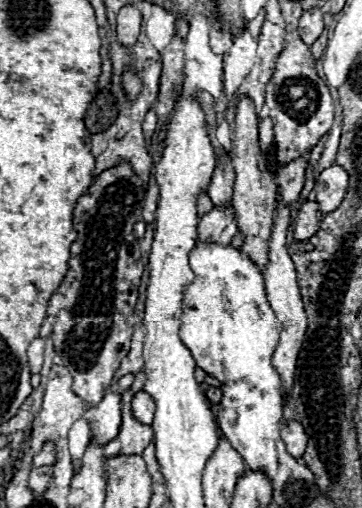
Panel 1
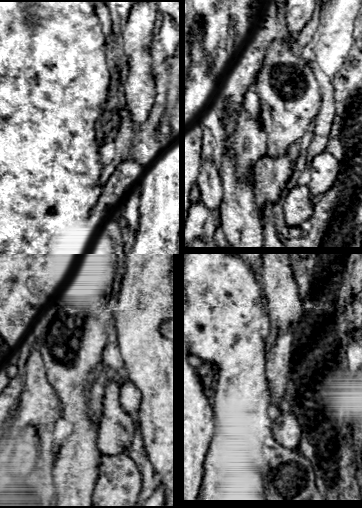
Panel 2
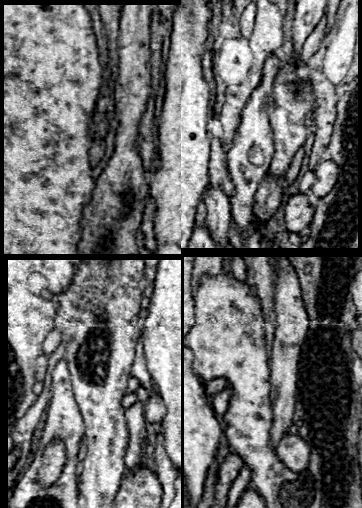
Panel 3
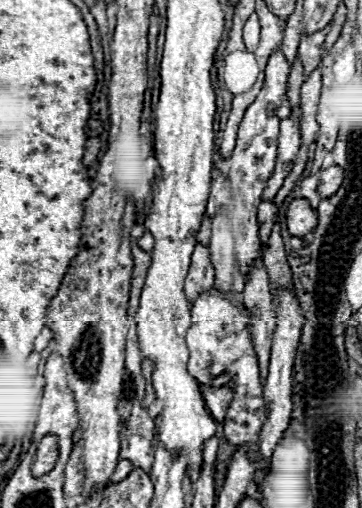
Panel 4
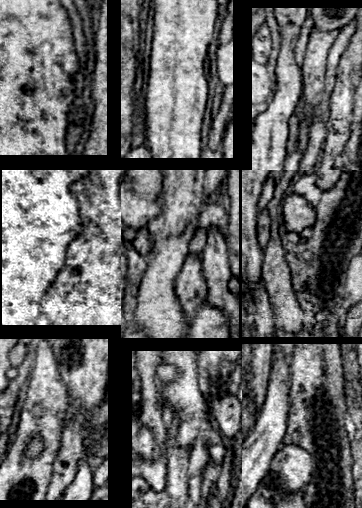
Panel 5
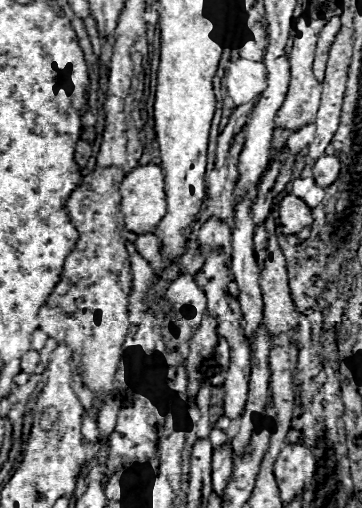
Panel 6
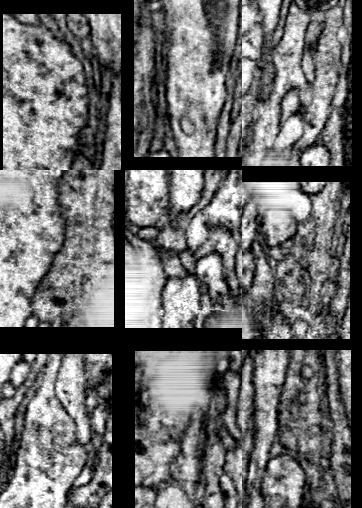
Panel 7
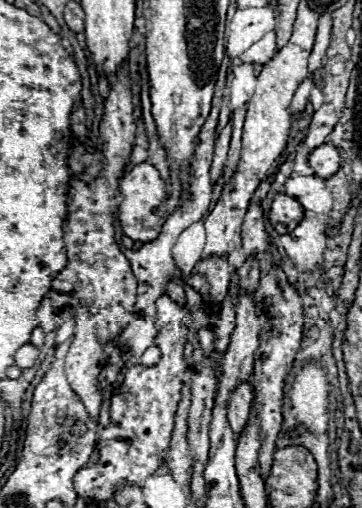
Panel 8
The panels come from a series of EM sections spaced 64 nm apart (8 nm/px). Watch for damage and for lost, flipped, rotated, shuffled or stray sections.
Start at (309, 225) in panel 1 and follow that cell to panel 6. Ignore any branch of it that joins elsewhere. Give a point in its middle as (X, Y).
(294, 215)

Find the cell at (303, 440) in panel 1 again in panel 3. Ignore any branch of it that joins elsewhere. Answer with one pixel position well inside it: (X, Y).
(293, 452)

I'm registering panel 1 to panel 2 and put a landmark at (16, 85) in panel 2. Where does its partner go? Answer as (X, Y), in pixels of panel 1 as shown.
(8, 77)

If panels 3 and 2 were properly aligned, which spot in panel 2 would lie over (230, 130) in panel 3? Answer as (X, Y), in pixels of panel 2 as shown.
(221, 118)

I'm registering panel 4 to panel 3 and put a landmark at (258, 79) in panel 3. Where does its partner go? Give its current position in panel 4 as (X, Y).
(263, 85)

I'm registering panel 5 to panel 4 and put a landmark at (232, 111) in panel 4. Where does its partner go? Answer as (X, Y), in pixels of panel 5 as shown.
(223, 99)

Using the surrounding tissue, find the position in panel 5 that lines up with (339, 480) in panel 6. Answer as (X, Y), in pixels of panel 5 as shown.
(339, 485)

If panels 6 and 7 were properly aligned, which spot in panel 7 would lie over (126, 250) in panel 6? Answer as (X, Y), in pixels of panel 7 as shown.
(129, 239)

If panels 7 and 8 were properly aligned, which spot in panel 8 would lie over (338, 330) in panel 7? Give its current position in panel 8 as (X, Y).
(351, 318)

